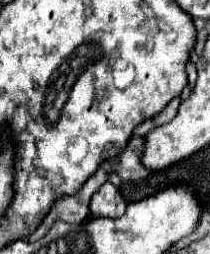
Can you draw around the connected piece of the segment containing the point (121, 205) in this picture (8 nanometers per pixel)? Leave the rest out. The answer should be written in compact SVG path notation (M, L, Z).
M105 182L93 196L91 196L91 214L93 216L107 216L107 218L119 218L125 214L127 202L119 194L119 190Z

